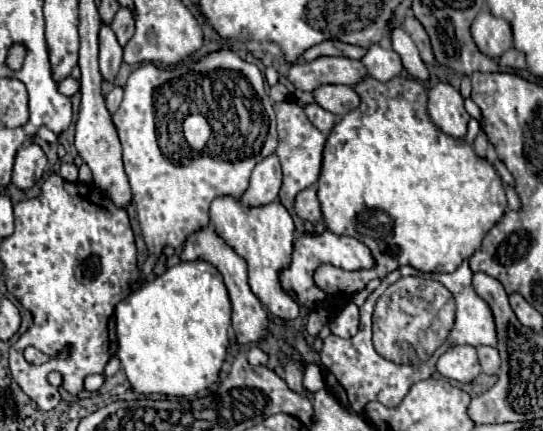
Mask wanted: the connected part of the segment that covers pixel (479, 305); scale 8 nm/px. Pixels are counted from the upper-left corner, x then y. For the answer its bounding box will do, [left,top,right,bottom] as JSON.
[437,261,497,347]

